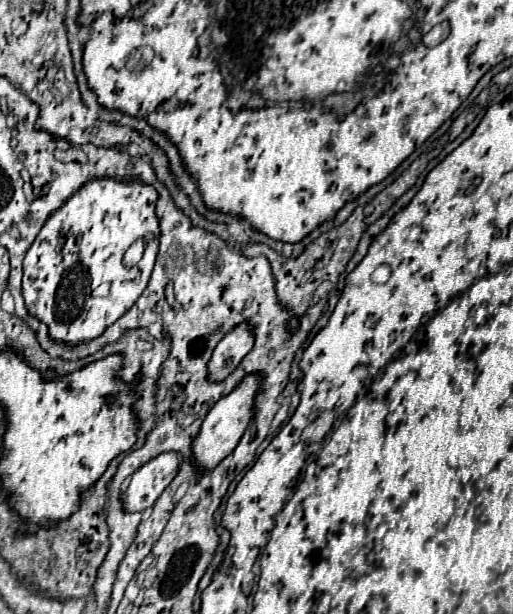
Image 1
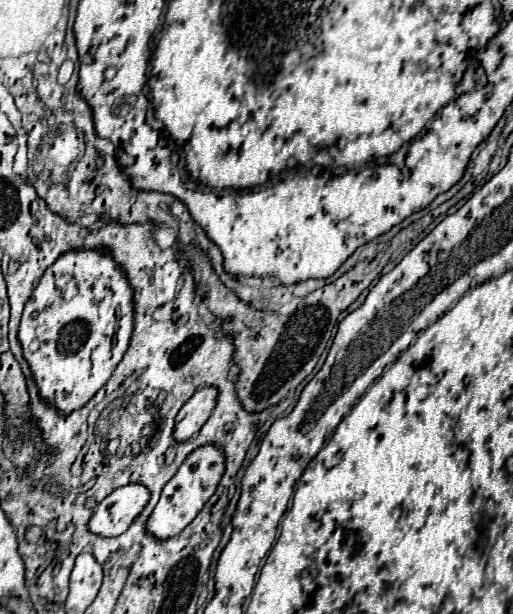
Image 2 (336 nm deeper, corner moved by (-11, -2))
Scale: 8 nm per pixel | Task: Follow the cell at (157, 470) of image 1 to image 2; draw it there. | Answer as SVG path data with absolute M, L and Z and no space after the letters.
M143 484L121 486L95 506L87 526L97 536L119 536L131 526L147 502L149 490Z

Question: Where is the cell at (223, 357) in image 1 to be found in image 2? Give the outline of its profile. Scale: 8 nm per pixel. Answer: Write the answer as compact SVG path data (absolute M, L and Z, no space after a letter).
M211 386L201 388L193 394L191 400L179 410L179 414L175 418L175 428L173 428L175 442L185 442L193 434L199 432L199 428L207 422L207 418L213 412L213 406L217 400L217 390Z

